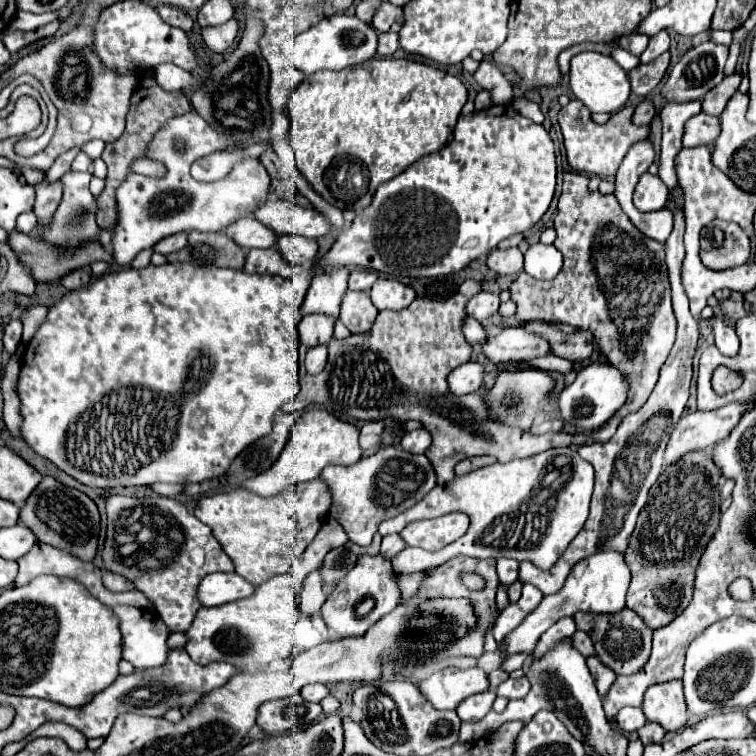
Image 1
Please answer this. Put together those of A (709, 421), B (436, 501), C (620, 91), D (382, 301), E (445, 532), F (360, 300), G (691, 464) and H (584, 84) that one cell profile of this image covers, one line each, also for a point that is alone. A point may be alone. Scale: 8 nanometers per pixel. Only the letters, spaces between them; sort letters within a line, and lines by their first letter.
A
B
C H
D
E
F
G

